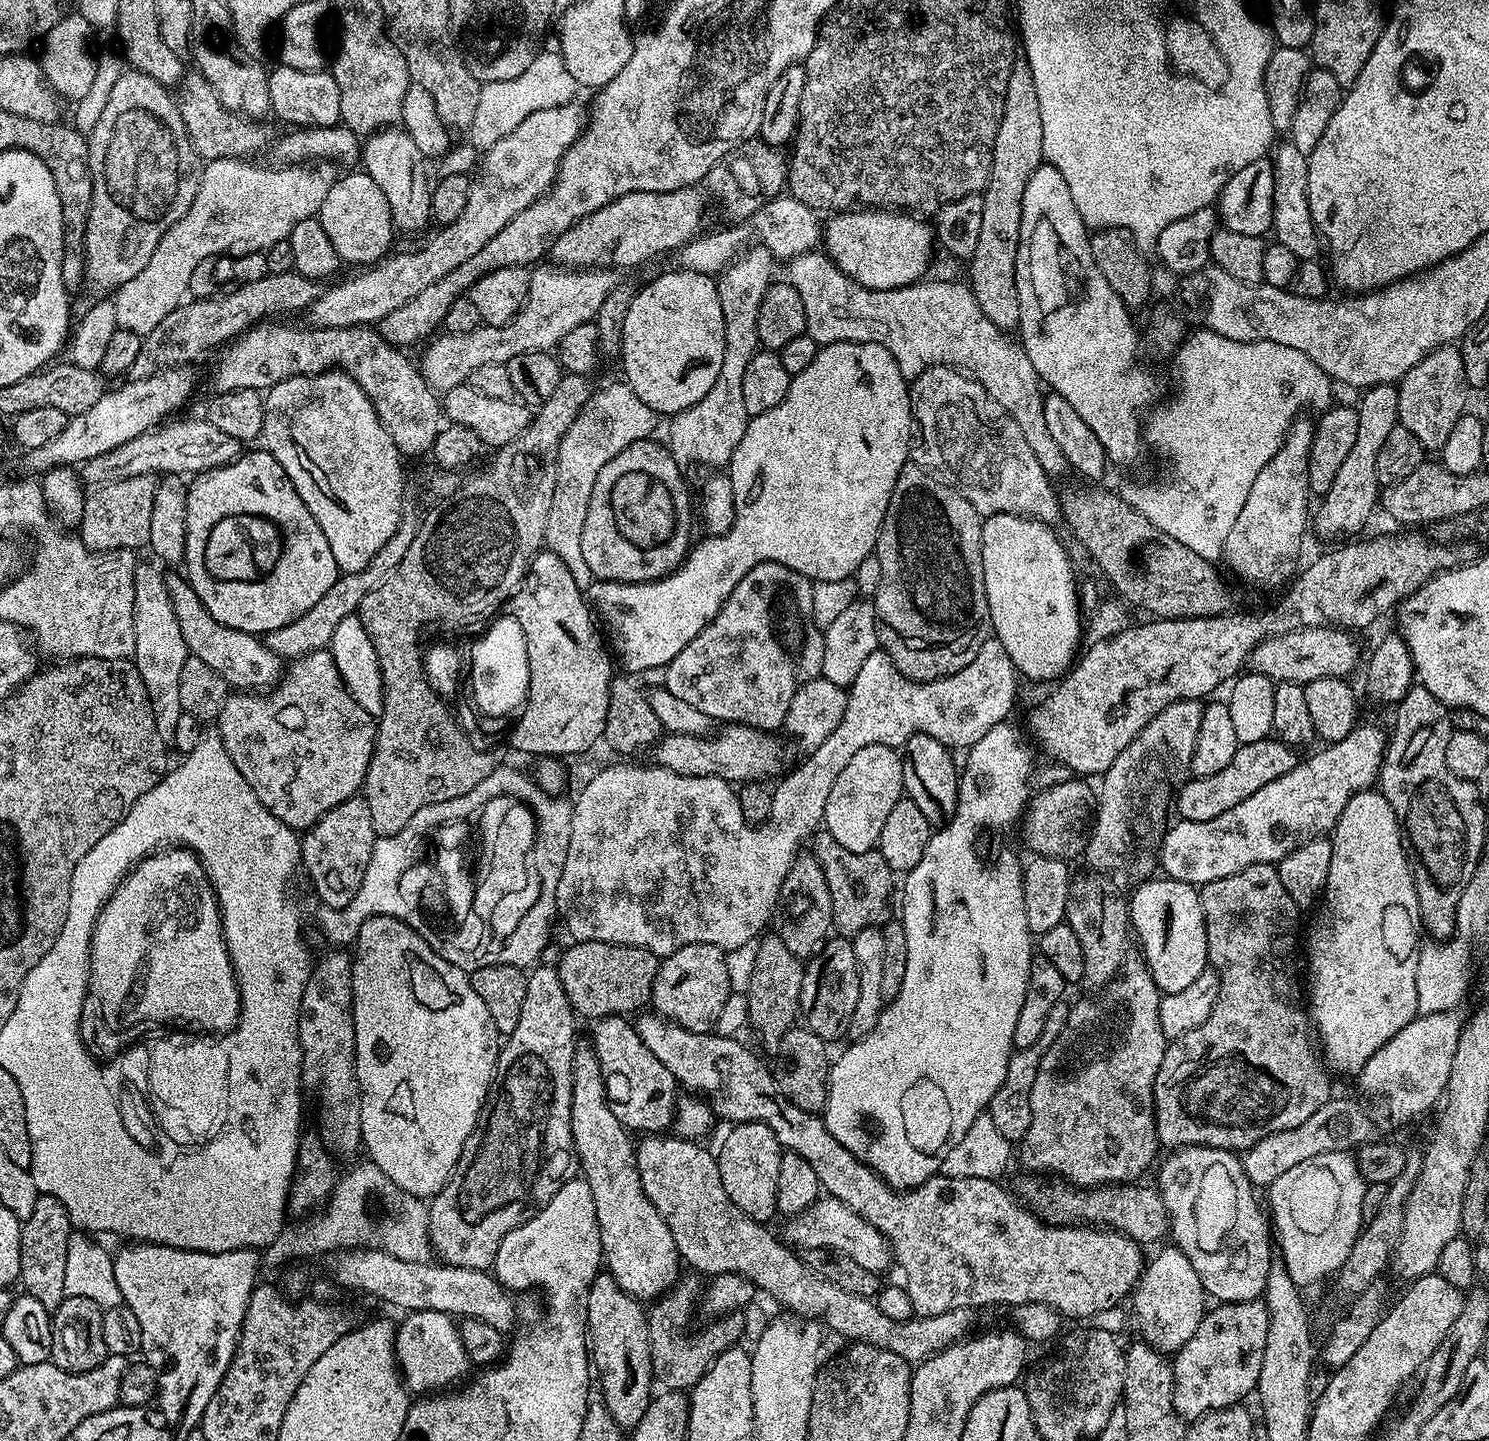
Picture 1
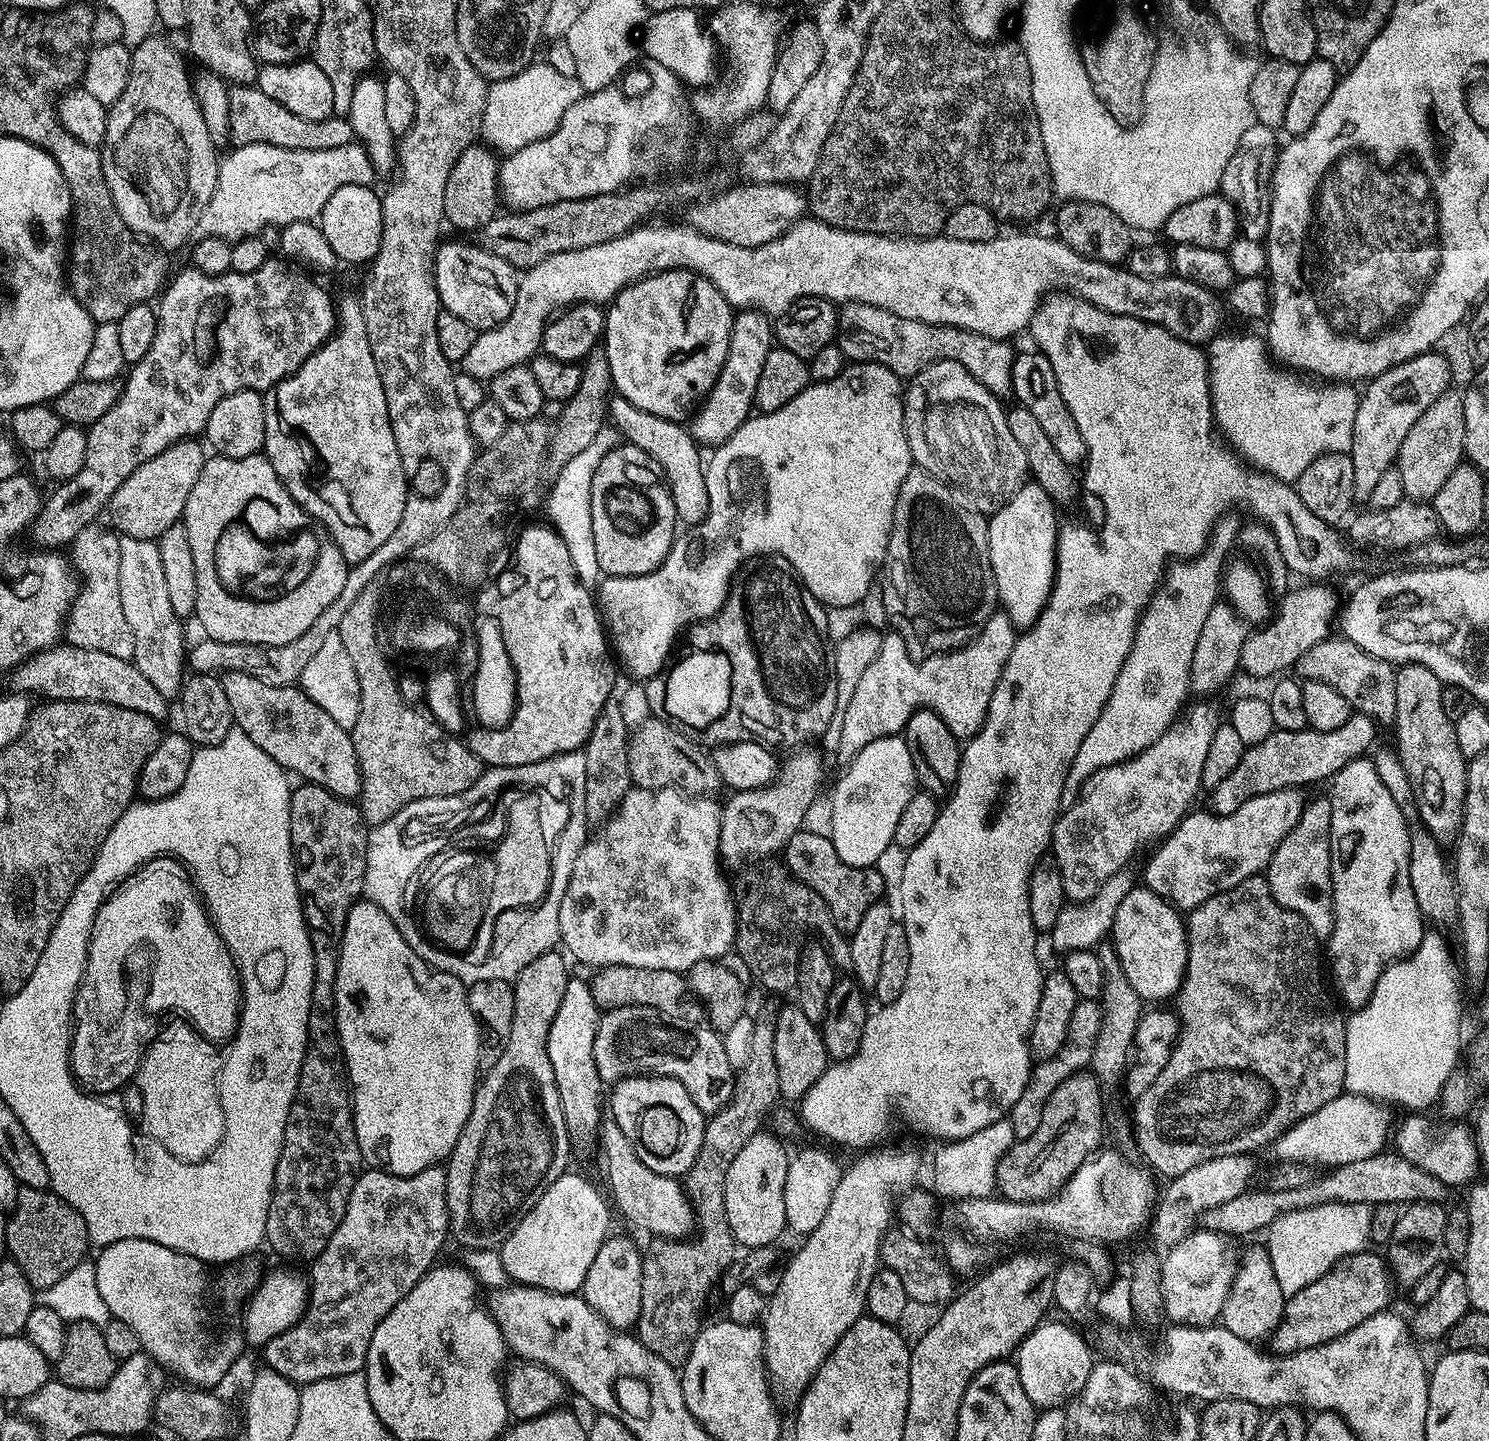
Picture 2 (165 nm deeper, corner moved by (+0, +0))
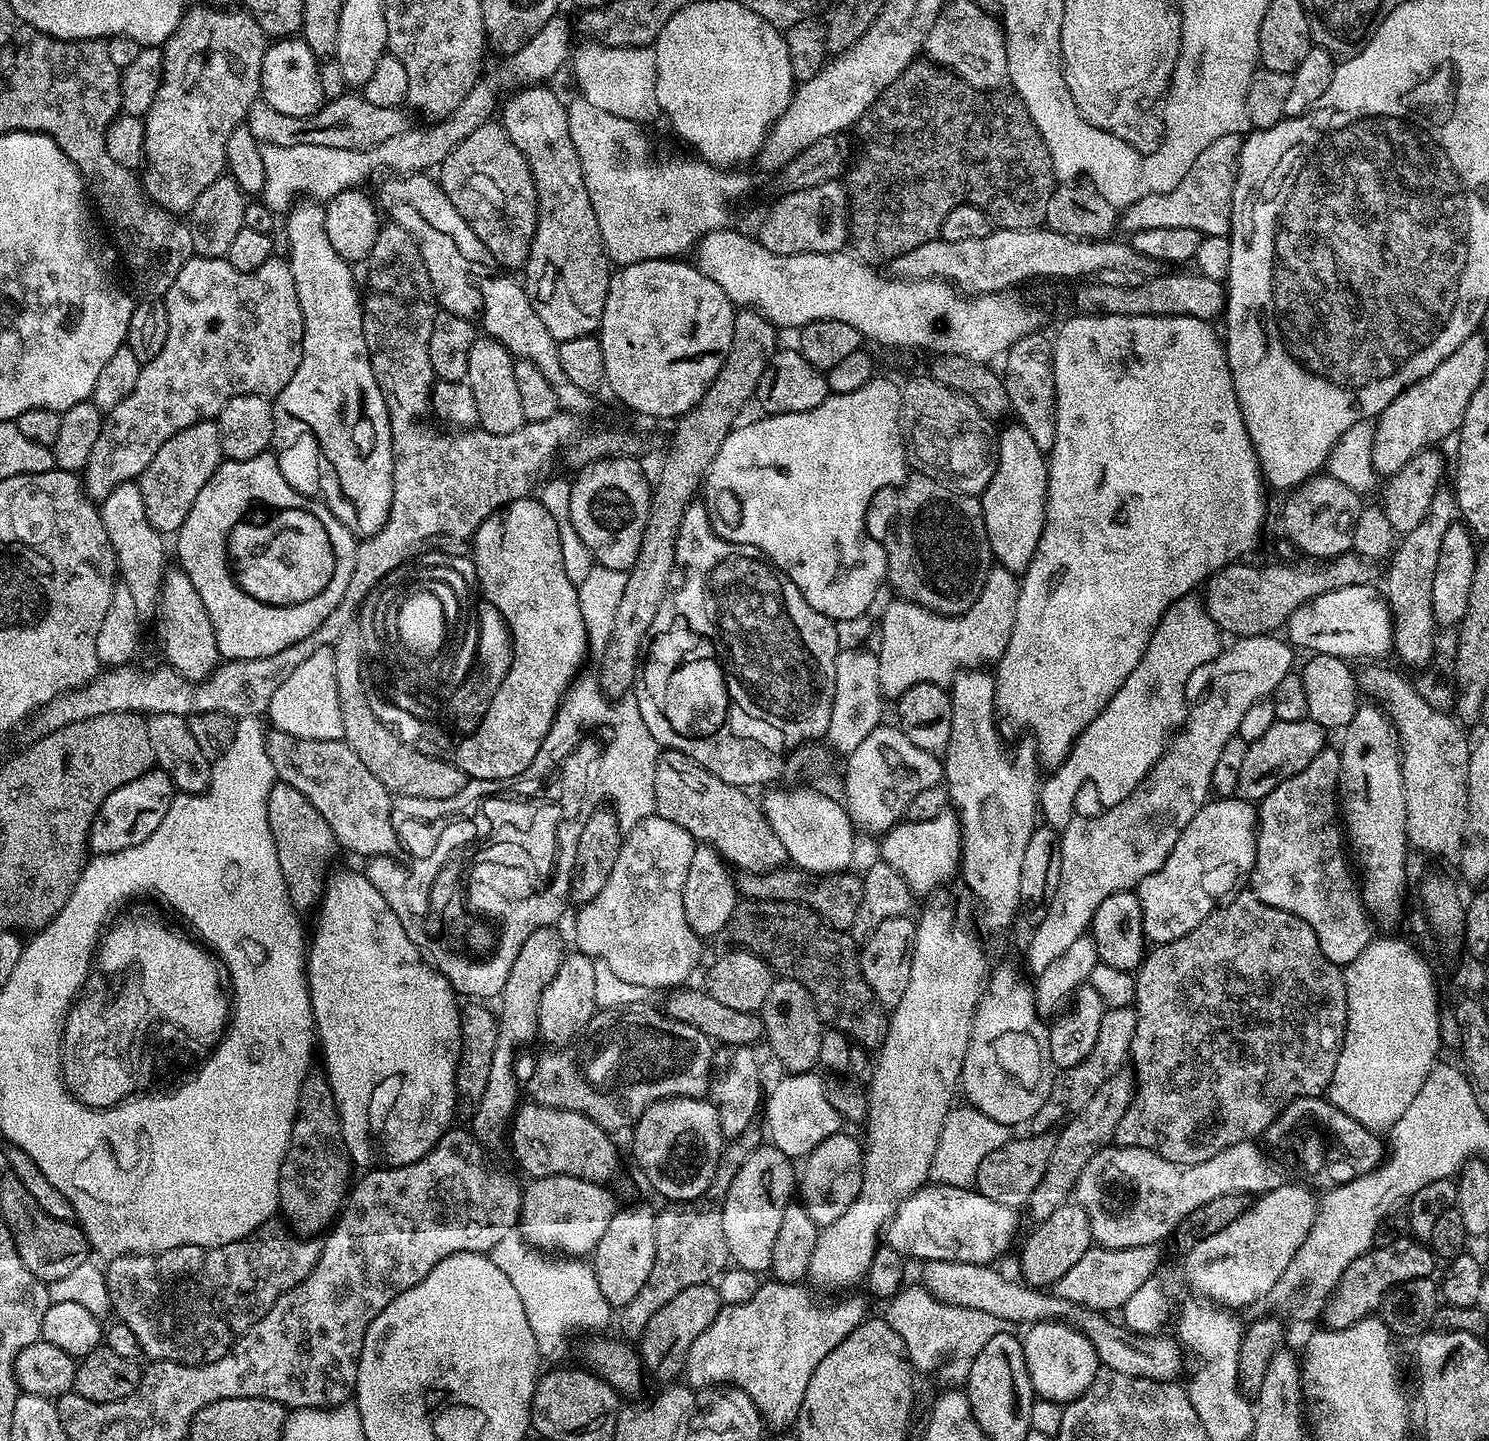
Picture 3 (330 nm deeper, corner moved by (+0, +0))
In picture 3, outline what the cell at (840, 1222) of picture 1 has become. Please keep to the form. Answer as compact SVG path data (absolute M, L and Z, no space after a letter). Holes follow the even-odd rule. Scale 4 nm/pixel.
M926 1260L923 1261L921 1268L924 1269L920 1272L919 1283L934 1298L944 1303L982 1310L988 1314L994 1314L995 1317L1006 1318L1007 1322L1017 1326L1041 1324L1044 1320L1071 1322L1083 1332L1086 1338L1090 1338L1101 1365L1118 1374L1130 1374L1151 1380L1175 1381L1176 1375L1184 1368L1185 1353L1171 1335L1129 1338L1119 1323L1116 1325L1108 1321L1111 1319L1105 1313L1091 1312L1081 1304L1066 1302L1066 1298L1058 1298L1055 1291L1034 1288L1019 1279L1007 1280L1002 1273L995 1272L995 1267L986 1264Z

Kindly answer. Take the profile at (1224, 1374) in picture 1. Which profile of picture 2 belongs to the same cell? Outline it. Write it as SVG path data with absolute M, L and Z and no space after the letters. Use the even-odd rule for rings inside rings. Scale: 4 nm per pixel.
M1373 1250L1342 1258L1327 1274L1284 1301L1284 1319L1270 1337L1271 1351L1287 1354L1330 1342L1389 1307L1394 1281L1387 1259Z

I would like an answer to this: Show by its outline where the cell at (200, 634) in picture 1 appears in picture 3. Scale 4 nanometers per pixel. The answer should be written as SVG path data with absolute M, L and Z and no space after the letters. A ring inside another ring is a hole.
M269 731L266 750L281 784L294 786L326 819L337 845L371 858L392 856L399 851L400 843L394 825L392 795L382 782L371 774L358 758L357 752L343 740L295 740L290 734Z

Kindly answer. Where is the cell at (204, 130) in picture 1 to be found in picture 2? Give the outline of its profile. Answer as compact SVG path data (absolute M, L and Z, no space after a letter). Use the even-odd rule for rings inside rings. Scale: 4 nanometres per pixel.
M252 84L229 87L228 98L233 145L269 144L282 146L286 150L334 150L334 146L353 143L352 127L345 117L333 114L318 122L310 122L310 118L298 118L298 114L286 110L286 106L274 102L274 98L262 94L262 90Z

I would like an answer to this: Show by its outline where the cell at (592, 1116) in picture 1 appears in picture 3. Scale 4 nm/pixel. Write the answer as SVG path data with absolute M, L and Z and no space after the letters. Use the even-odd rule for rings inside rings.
M579 950L565 951L562 966L558 966L558 974L542 990L542 1002L538 1006L539 1039L545 1040L548 1046L571 1044L579 1037L590 1018L598 1010L594 998L594 966L596 961Z

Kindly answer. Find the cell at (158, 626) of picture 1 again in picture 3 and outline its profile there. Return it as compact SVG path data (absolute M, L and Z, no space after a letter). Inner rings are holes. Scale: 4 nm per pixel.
M129 482L114 486L110 494L99 505L102 526L106 526L106 534L116 551L116 566L118 576L123 583L130 586L130 595L134 598L134 607L138 610L141 621L148 622L148 619L155 617L158 612L158 601L160 598L160 579L164 577L166 561L164 561L164 540L165 537L146 518L146 508L142 506L142 494L139 483Z

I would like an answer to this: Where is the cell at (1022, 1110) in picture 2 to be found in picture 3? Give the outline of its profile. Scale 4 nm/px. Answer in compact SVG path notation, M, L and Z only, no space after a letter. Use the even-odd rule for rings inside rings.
M1135 1007L1107 1009L1102 1018L1102 1026L1098 1026L1098 1042L1094 1042L1094 1050L1090 1050L1088 1057L1082 1062L1078 1062L1078 1066L1063 1069L1053 1079L1050 1098L1046 1098L1042 1110L1038 1110L1038 1114L1034 1114L1034 1118L1030 1122L1031 1131L1036 1134L1051 1133L1057 1126L1063 1125L1073 1114L1080 1112L1082 1106L1086 1106L1086 1102L1090 1102L1090 1098L1094 1098L1094 1094L1098 1094L1098 1088L1114 1073L1125 1067L1132 1051L1135 1030Z

